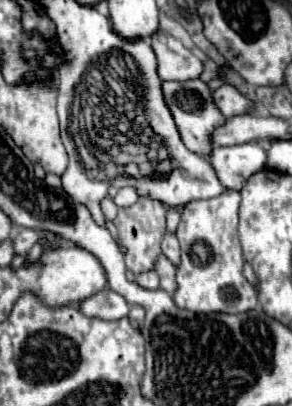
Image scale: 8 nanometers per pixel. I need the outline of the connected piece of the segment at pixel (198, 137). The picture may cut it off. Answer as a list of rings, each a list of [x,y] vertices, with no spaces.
[[[202,80],[164,82],[162,90],[164,90],[166,104],[172,110],[174,120],[178,122],[178,130],[182,134],[182,142],[186,144],[186,148],[200,154],[200,156],[204,156],[204,158],[208,158],[210,152],[214,150],[210,136],[218,126],[222,126],[226,122],[226,116],[222,116],[222,112],[218,110],[218,106],[212,100],[212,90],[208,88],[208,84],[202,82]]]

